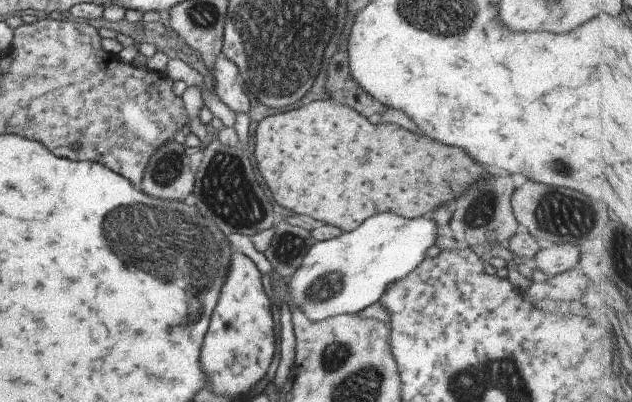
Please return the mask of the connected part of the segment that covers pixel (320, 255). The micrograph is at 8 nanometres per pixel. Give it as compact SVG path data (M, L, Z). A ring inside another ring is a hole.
M382 213L366 219L360 227L352 231L341 232L327 240L315 241L286 281L284 301L287 305L294 303L311 322L340 314L357 314L364 307L376 303L388 286L416 269L426 258L424 251L434 245L434 237L444 231L436 231L436 225L430 219L404 219L392 213Z

